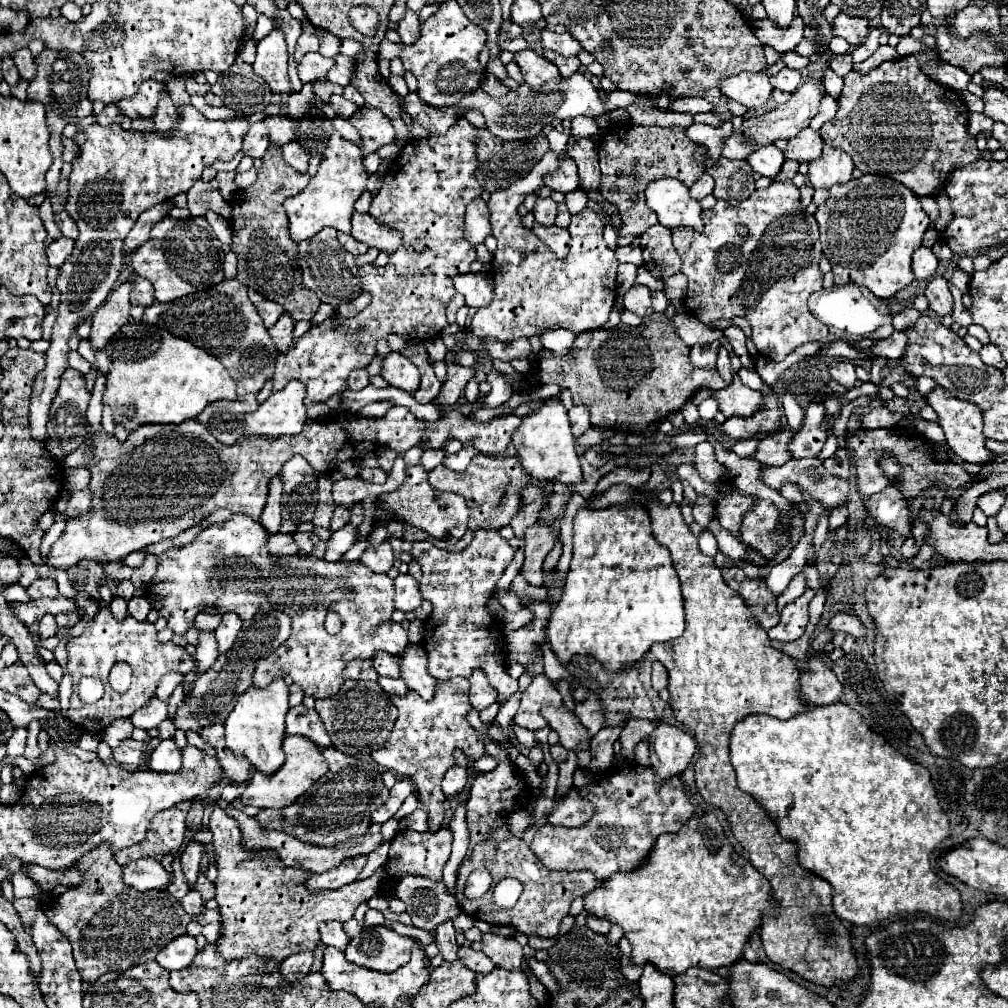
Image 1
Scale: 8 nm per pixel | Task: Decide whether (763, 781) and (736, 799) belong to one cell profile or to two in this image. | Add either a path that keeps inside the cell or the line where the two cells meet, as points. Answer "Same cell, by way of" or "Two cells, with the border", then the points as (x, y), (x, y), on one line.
Two cells, with the border (731, 738), (729, 757), (737, 776), (738, 788), (752, 794), (768, 810), (770, 816), (773, 816), (778, 823), (778, 828), (782, 835)

